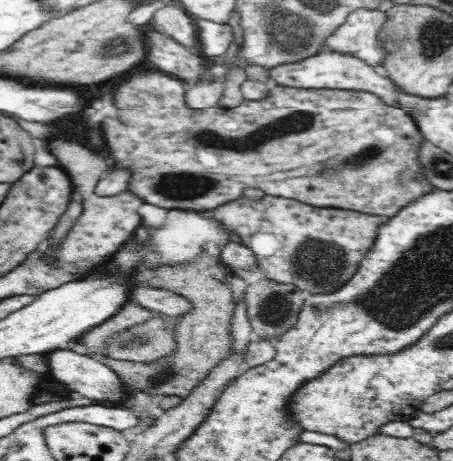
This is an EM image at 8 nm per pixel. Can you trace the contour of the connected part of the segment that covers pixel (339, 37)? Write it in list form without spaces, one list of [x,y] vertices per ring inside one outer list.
[[[358,10],[325,40],[322,50],[352,52],[358,58],[379,68],[379,62],[383,60],[383,50],[378,46],[376,34],[384,20],[384,11]]]

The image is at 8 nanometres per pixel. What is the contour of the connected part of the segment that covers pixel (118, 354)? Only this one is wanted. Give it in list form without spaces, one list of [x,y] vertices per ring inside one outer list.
[[[154,314],[150,320],[143,321],[131,328],[124,330],[116,340],[108,347],[107,354],[114,360],[130,362],[147,362],[158,360],[160,356],[166,356],[174,349],[175,337],[168,321],[161,314]]]

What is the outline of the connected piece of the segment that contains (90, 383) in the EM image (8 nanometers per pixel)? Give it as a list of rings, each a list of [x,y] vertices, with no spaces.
[[[71,349],[48,350],[43,354],[46,357],[46,365],[48,365],[48,375],[52,376],[66,384],[72,392],[79,393],[82,397],[90,398],[94,401],[115,404],[115,406],[127,406],[127,396],[123,396],[123,386],[118,380],[118,375],[114,374],[111,368],[104,365],[99,358],[88,354],[74,352]]]

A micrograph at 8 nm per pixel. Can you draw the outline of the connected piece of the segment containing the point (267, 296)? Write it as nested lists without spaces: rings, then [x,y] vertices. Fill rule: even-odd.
[[[266,277],[248,285],[245,290],[245,303],[255,339],[270,340],[272,346],[276,347],[280,336],[296,324],[298,313],[309,295],[308,291],[295,284],[280,284]]]

